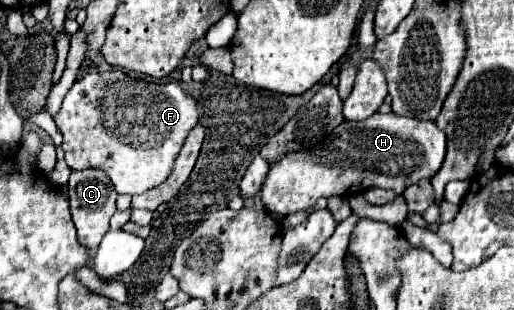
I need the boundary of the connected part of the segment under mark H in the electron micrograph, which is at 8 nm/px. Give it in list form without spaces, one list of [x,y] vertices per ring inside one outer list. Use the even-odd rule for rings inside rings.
[[[374,114],[362,122],[342,122],[326,144],[308,152],[286,154],[282,162],[270,166],[260,200],[280,216],[308,210],[320,196],[360,194],[368,188],[406,190],[422,178],[432,178],[446,154],[446,134],[430,120],[406,118],[398,114]],[[318,160],[334,160],[322,164]]]

